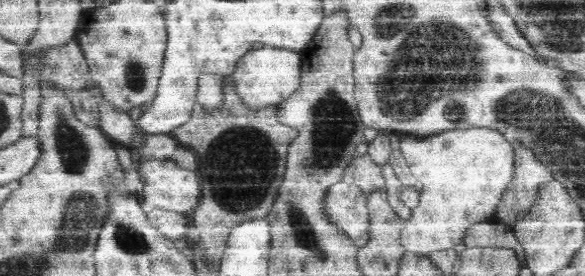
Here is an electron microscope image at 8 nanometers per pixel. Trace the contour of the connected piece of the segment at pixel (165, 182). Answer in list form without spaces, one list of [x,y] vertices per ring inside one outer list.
[[[141,160],[140,174],[145,179],[140,200],[145,213],[155,208],[185,213],[197,207],[201,185],[197,172],[183,169],[172,161]]]

